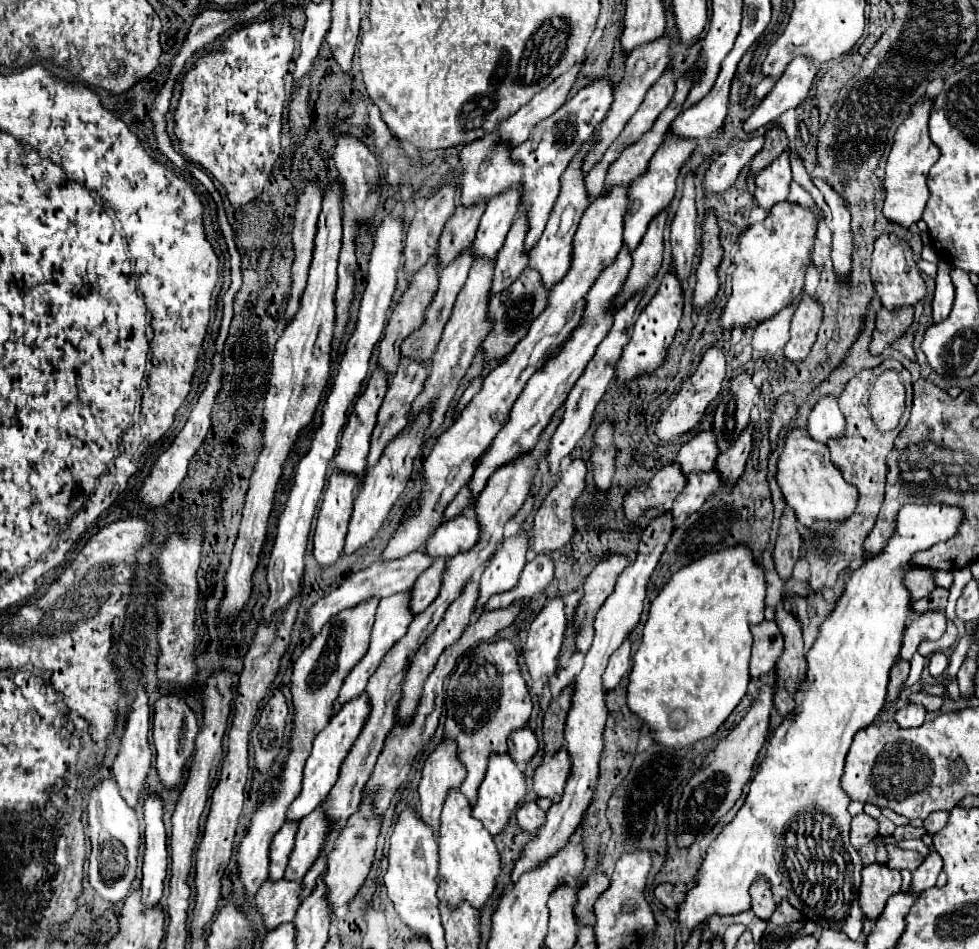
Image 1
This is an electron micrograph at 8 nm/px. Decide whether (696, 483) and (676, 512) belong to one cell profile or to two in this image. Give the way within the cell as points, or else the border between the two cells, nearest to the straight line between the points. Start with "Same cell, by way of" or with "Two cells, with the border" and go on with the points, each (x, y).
Same cell, by way of (690, 499)

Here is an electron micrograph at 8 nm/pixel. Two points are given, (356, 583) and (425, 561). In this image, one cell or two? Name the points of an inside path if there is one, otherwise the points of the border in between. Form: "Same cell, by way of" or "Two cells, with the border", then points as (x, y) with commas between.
Same cell, by way of (359, 589)

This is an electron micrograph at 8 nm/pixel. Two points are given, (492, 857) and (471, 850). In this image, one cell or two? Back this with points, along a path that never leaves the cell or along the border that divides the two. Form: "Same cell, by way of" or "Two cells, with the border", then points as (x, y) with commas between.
Same cell, by way of (480, 849)

